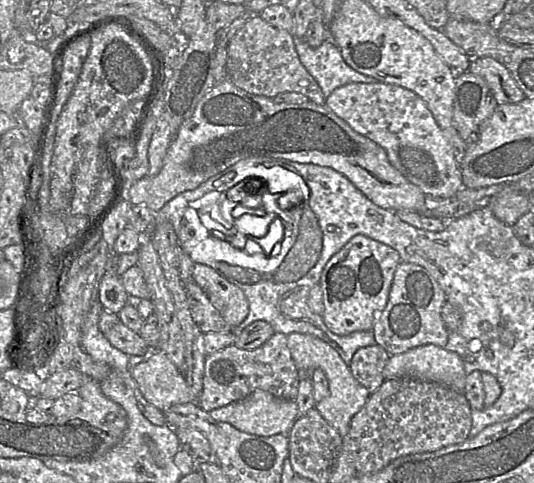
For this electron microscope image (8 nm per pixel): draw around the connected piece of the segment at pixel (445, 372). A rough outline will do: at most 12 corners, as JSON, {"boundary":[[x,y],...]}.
{"boundary":[[436,345],[389,356],[385,380],[415,378],[463,393],[463,359]]}

